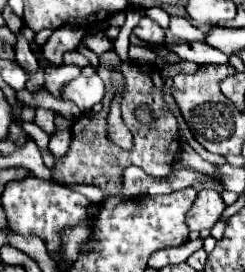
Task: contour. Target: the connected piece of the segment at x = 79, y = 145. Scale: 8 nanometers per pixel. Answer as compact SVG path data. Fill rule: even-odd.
M108 99L102 101L104 109L100 113L88 111L84 113L72 129L72 141L70 149L64 157L54 157L54 167L50 169L52 179L62 185L96 185L106 191L106 195L118 195L120 193L120 181L122 171L132 165L132 151L122 151L116 145L112 145L106 139L106 109Z

